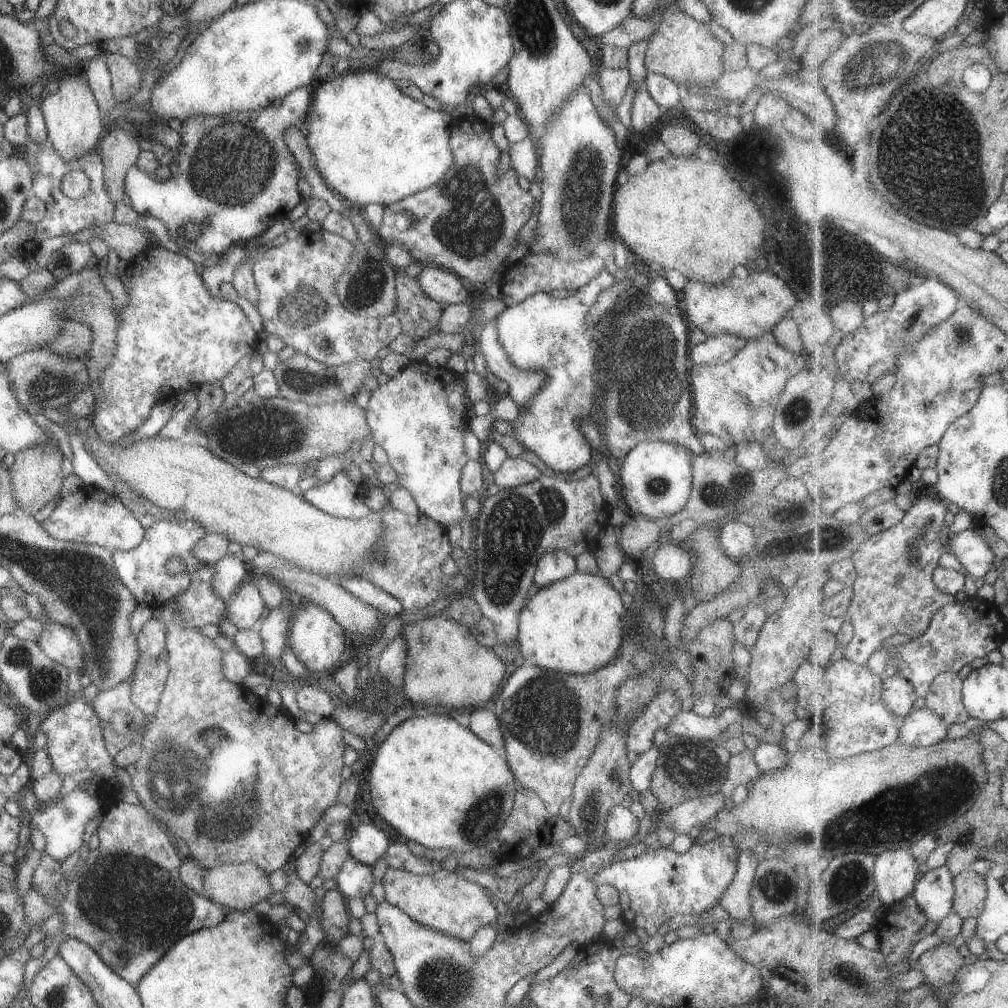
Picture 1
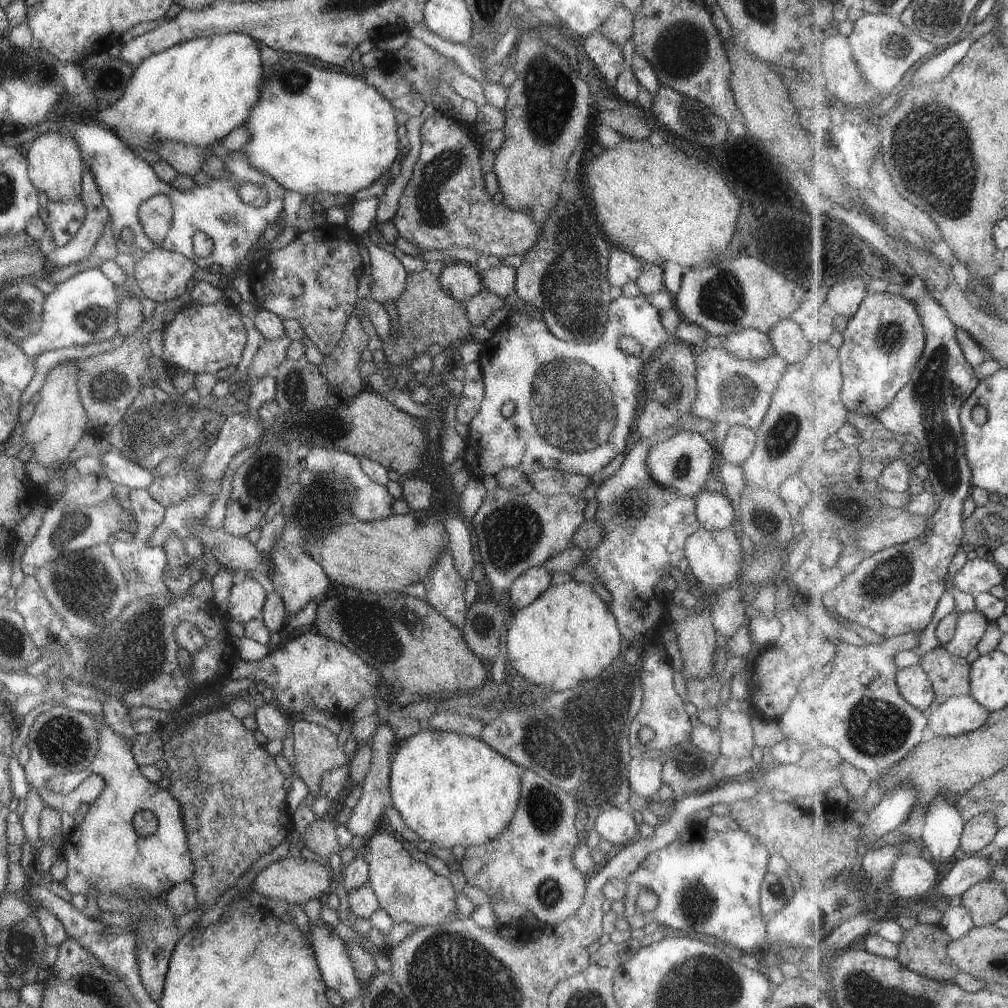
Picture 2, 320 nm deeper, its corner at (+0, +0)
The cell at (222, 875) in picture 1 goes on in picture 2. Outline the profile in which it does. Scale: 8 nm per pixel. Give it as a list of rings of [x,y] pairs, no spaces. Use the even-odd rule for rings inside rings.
[[[301,857],[283,858],[263,868],[252,881],[250,888],[265,900],[283,900],[289,905],[303,906],[312,898],[318,900],[321,894],[331,891],[334,887],[334,876],[337,873],[329,867],[321,866],[317,862],[309,862]]]

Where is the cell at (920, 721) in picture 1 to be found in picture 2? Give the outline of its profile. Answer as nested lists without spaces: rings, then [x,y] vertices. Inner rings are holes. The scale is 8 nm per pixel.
[[[971,695],[947,699],[930,709],[927,732],[932,737],[971,734],[987,722],[989,714]]]

